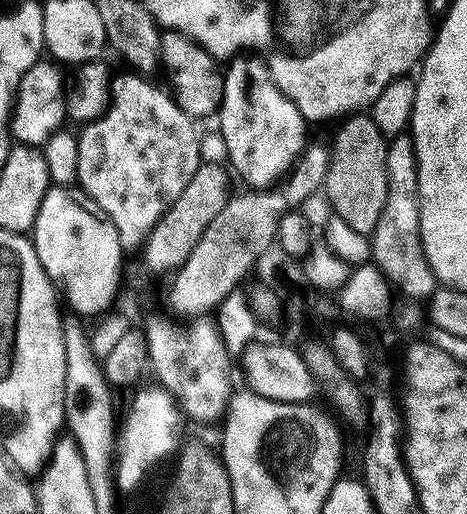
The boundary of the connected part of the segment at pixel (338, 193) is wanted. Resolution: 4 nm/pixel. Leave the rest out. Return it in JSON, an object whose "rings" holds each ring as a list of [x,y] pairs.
{"rings":[[[348,115],[339,122],[334,145],[331,144],[331,159],[328,173],[325,175],[322,193],[328,196],[332,204],[331,212],[341,217],[350,227],[359,233],[370,235],[382,219],[382,207],[386,207],[386,155],[389,138],[374,127],[371,116]]]}

